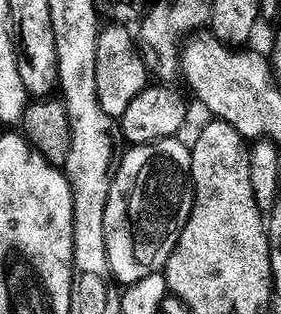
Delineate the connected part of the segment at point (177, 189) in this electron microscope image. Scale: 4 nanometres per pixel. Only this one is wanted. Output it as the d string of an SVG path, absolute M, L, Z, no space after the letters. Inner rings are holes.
M174 136L163 140L155 140L154 142L145 142L141 146L130 145L128 147L129 151L122 158L120 155L119 161L116 163L115 173L112 175L109 191L107 192L107 208L103 208L103 236L107 240L107 264L113 273L114 283L128 284L143 279L143 276L160 271L179 240L179 231L183 228L183 224L187 224L187 216L193 207L193 177L191 176L190 147L186 143L184 146L180 142L181 140L180 137Z

